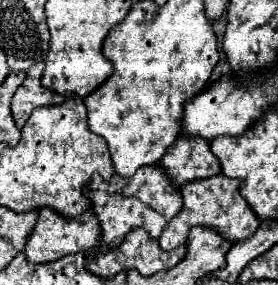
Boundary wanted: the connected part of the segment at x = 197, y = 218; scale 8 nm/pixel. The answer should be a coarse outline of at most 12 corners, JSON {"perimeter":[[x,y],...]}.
{"perimeter":[[218,174],[180,188],[184,206],[158,238],[166,252],[192,226],[230,242],[260,226],[240,182]]}

